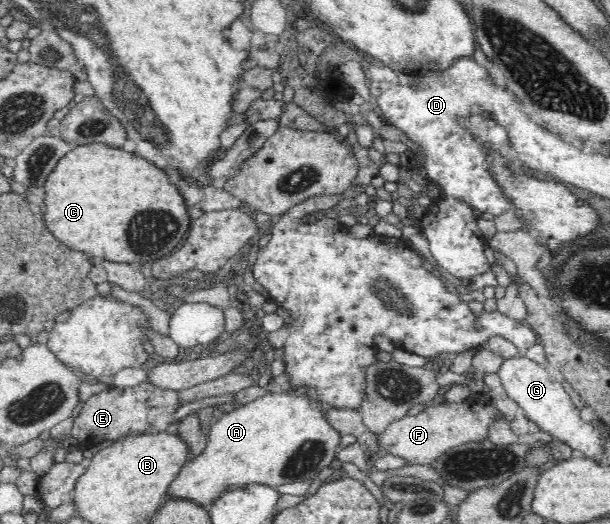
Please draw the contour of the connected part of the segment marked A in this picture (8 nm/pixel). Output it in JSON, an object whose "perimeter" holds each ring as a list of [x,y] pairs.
{"perimeter":[[[291,382],[288,390],[271,388],[254,400],[241,404],[240,408],[223,409],[218,420],[210,426],[204,450],[195,458],[187,460],[180,468],[177,478],[169,484],[169,492],[185,494],[207,507],[208,500],[218,492],[242,482],[267,482],[274,486],[295,480],[315,479],[335,467],[334,452],[338,448],[341,433],[327,417],[328,406],[319,400],[319,388],[312,382]]]}

